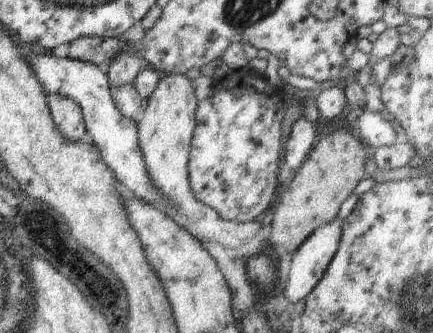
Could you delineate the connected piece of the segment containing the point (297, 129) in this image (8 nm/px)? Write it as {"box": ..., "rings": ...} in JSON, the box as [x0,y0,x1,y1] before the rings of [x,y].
{"box":[283,116,316,172],"rings":[[[302,116],[292,124],[286,148],[283,148],[283,158],[292,172],[297,172],[312,150],[312,142],[316,142],[316,133],[316,126],[306,117]]]}

